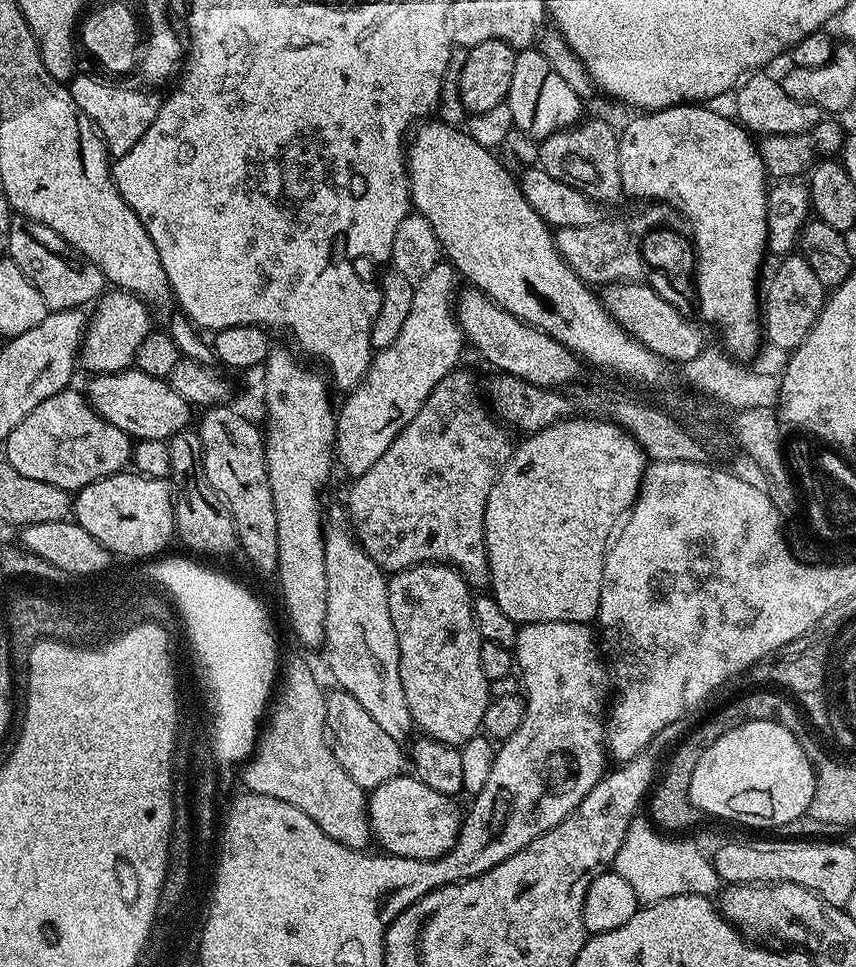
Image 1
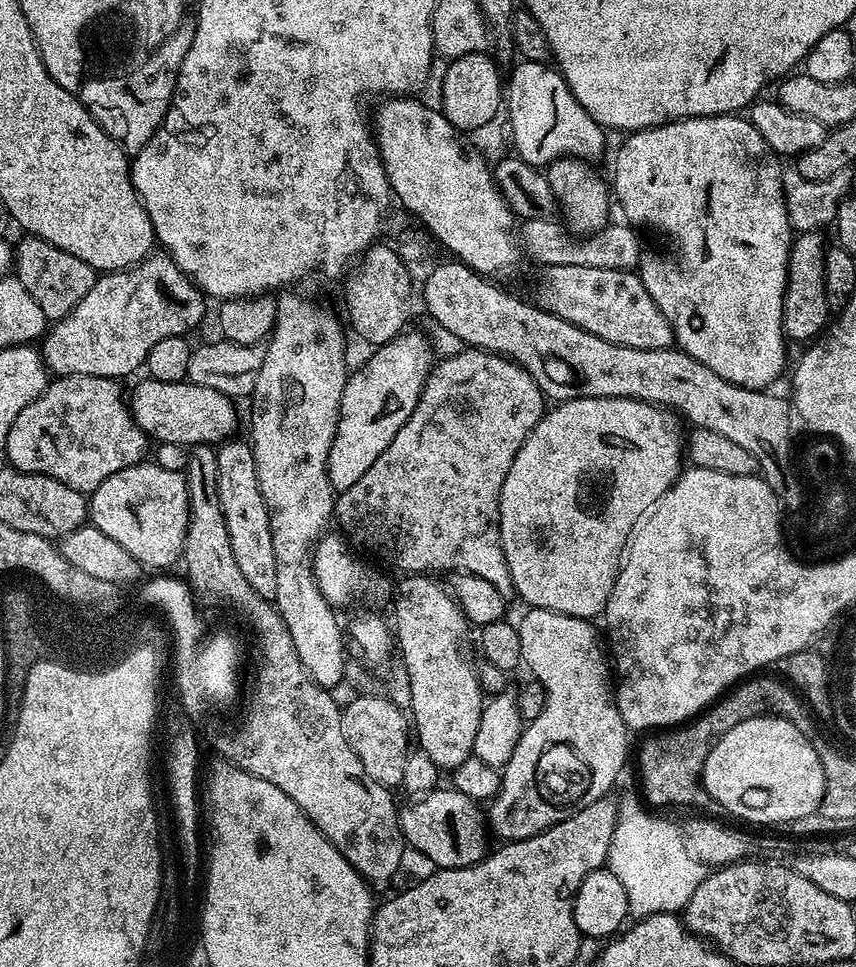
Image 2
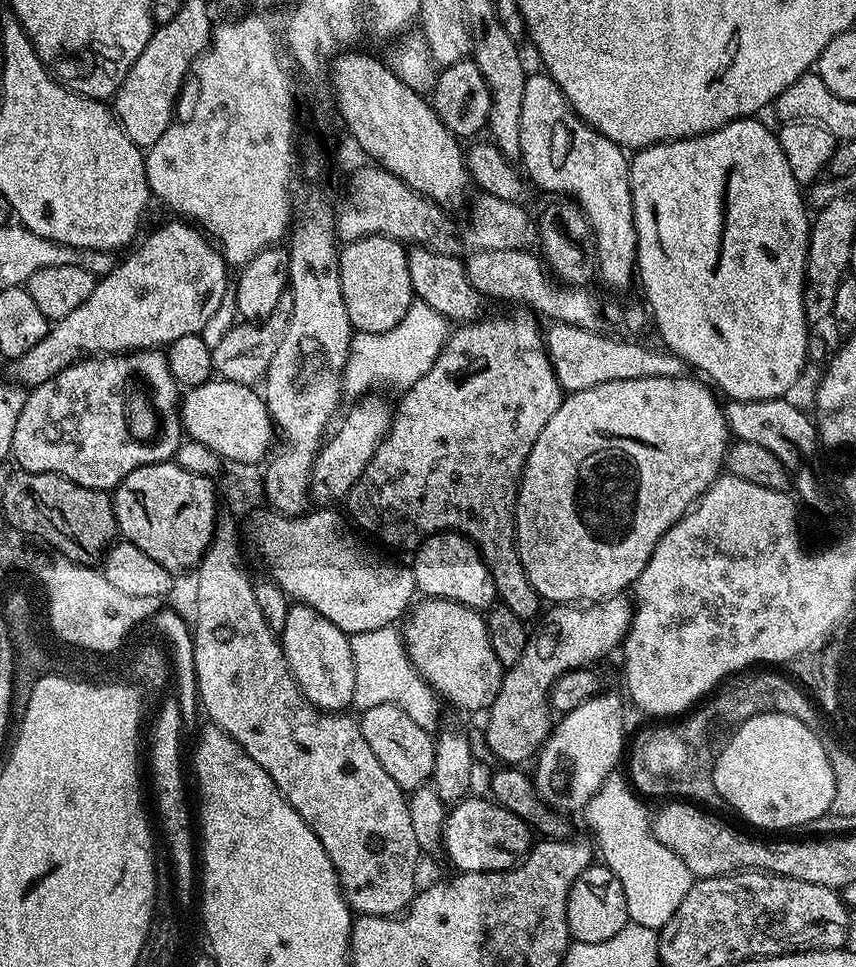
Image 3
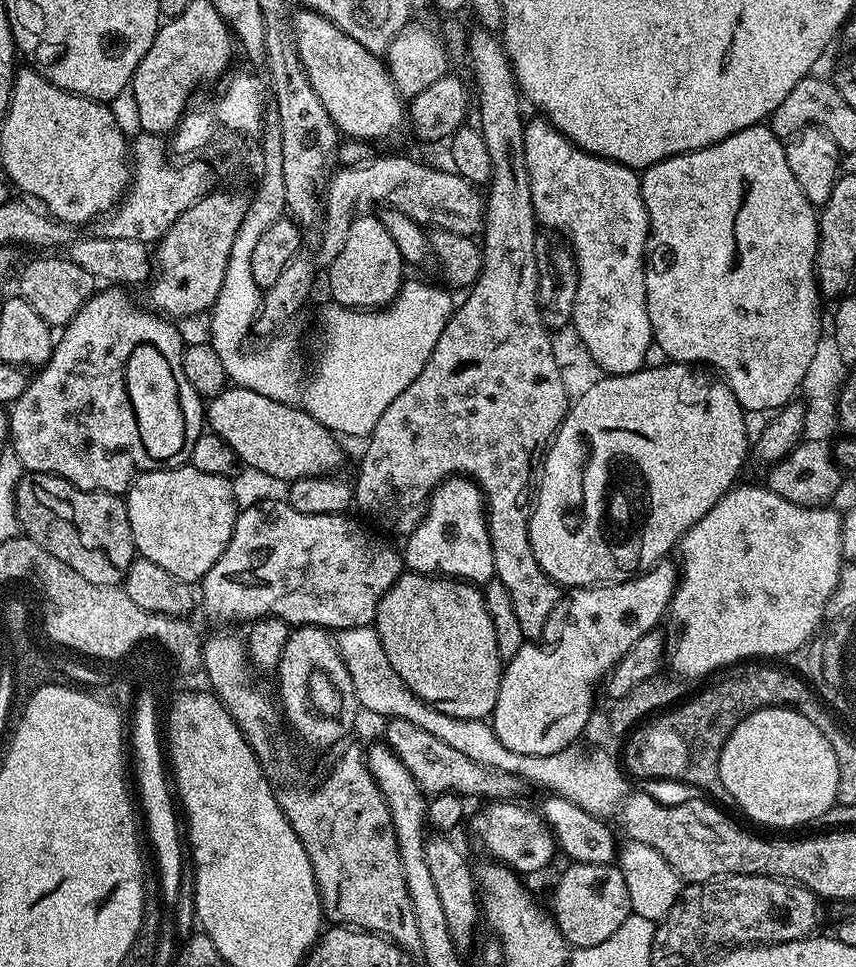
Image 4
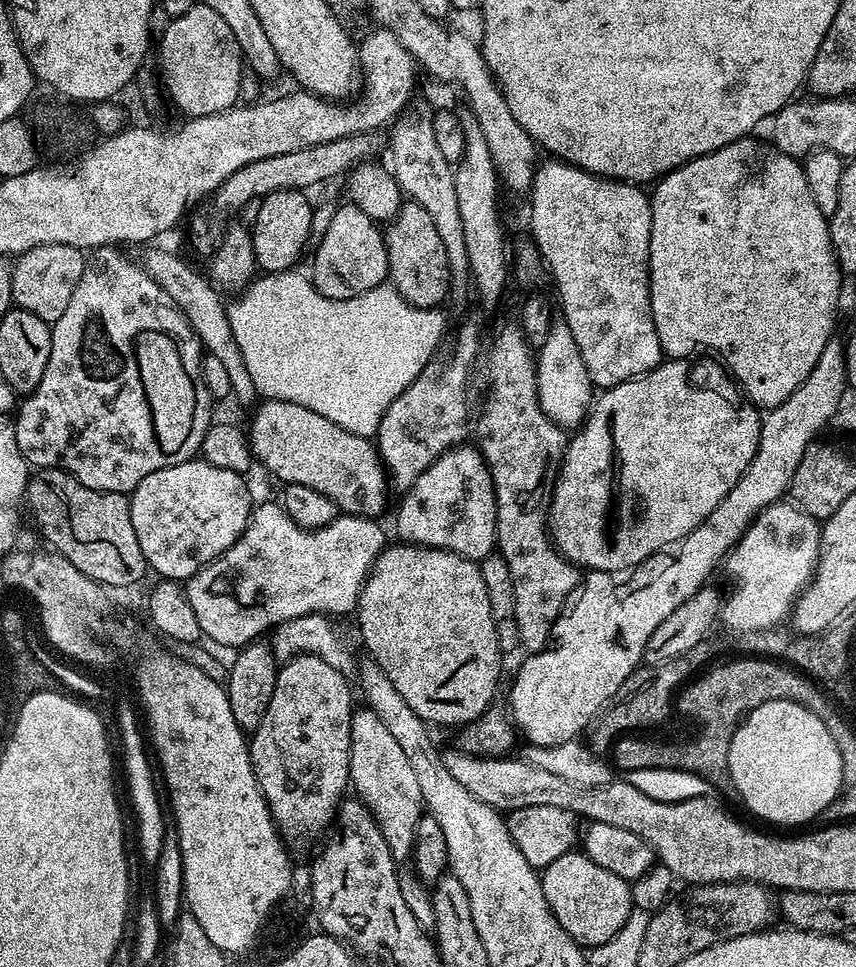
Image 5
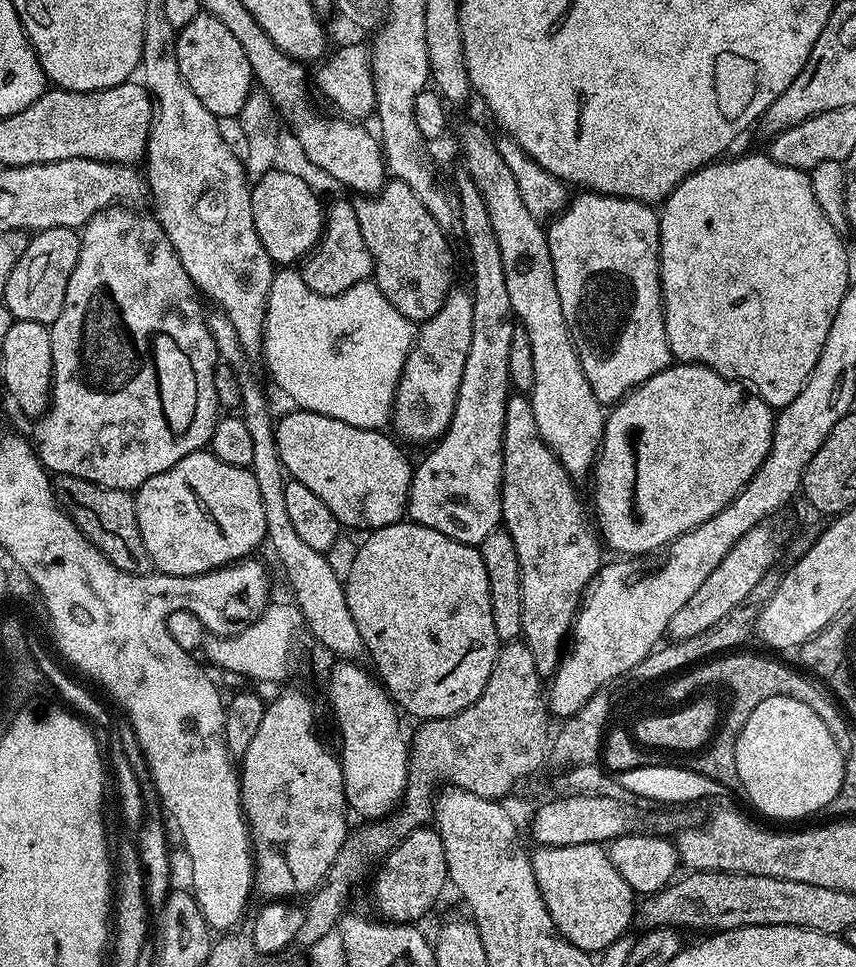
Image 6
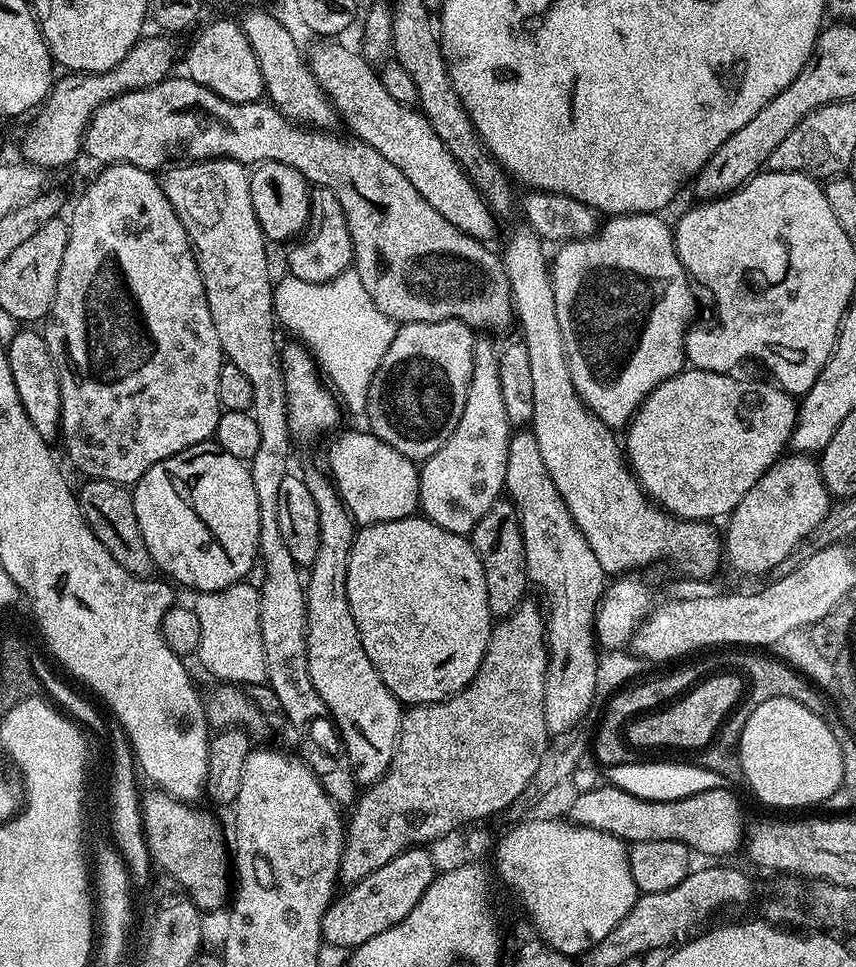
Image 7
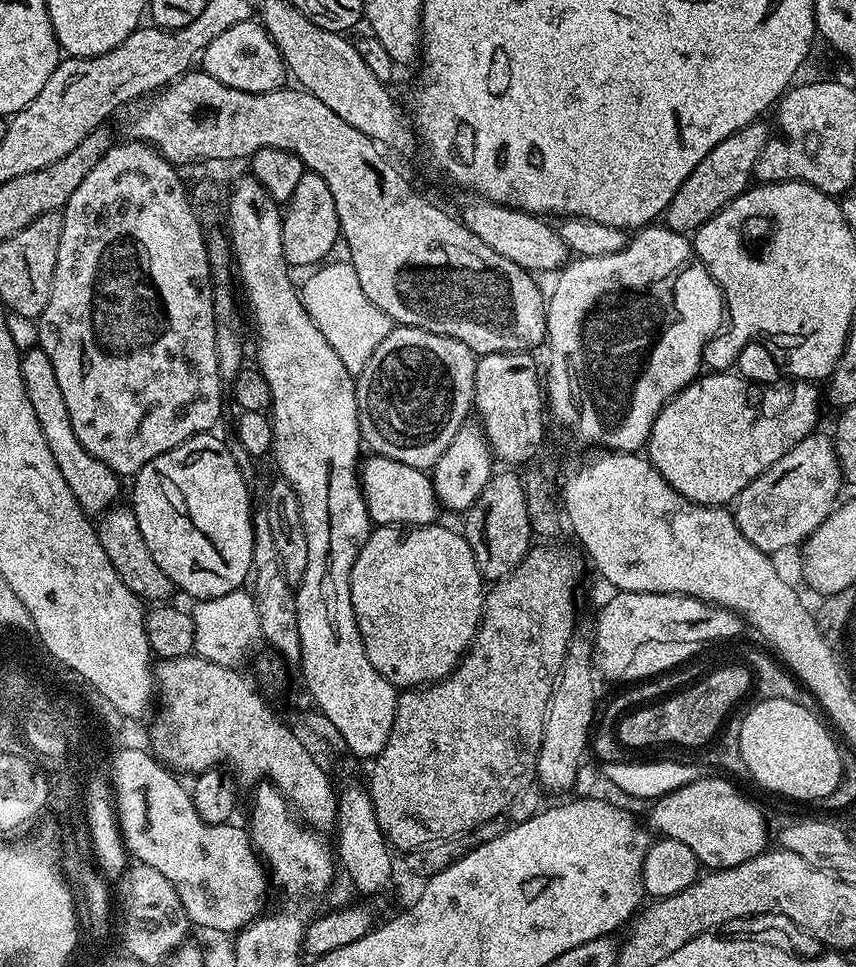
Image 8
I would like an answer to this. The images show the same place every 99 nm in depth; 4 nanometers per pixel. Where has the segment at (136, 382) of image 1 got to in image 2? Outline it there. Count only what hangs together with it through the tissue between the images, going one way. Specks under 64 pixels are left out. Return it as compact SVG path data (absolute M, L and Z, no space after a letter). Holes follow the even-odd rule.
M144 378L144 381L137 386L136 389L131 389L130 392L130 407L132 410L132 417L136 419L136 424L143 431L145 436L149 438L155 438L161 444L183 444L185 446L191 446L193 444L211 444L213 446L219 445L221 442L226 441L233 435L232 432L236 428L236 408L234 405L233 397L222 394L218 390L210 390L210 386L198 386L191 382L158 382L151 378Z

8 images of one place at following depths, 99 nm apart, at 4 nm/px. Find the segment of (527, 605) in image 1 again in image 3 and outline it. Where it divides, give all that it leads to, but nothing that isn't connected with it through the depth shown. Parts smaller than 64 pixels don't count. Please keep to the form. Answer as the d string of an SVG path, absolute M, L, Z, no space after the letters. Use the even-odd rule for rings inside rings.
M685 374L602 382L602 386L590 386L586 390L567 393L558 410L554 410L554 418L550 418L550 422L542 426L542 434L538 434L538 442L534 442L524 463L524 472L520 475L514 505L516 553L520 555L524 572L530 578L530 586L534 586L541 601L551 602L556 606L576 606L581 602L605 600L607 596L614 596L631 589L636 583L638 574L646 566L654 546L662 538L662 534L673 528L688 513L689 508L703 496L704 491L722 475L730 443L728 418L722 404L720 408L719 402L712 397L713 389L707 383L704 385L691 380L690 376Z

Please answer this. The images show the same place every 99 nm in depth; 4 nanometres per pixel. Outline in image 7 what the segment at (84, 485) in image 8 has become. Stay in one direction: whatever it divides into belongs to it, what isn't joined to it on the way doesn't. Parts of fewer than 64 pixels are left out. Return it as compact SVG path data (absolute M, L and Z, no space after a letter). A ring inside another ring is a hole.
M22 330L14 334L14 342L7 344L6 351L10 362L10 375L14 378L14 387L18 389L22 410L26 410L26 418L30 418L34 430L38 430L38 434L42 434L44 440L55 441L55 436L57 439L61 435L62 394L56 363L46 346L43 335L39 331Z

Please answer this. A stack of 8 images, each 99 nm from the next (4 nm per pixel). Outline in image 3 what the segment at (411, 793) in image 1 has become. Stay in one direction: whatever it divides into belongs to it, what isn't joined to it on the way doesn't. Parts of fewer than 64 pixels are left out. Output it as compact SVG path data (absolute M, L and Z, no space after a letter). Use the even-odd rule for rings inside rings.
M475 794L457 800L447 809L442 829L442 852L448 855L456 872L501 872L504 868L511 868L527 853L534 843L534 832L525 821L493 802L491 799L479 800Z

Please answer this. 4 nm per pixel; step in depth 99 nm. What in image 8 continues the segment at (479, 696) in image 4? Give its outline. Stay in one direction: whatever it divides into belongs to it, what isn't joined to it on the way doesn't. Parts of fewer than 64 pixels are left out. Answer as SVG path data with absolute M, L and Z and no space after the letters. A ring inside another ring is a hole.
M443 523L418 524L415 526L376 526L369 531L366 542L354 562L354 570L350 574L350 602L354 610L356 625L360 631L360 637L366 650L366 658L398 690L411 690L426 684L435 684L437 680L445 680L460 664L464 653L472 644L472 639L480 629L480 619L484 613L484 598L486 595L486 581L478 570L476 556L472 547L466 542L466 538L456 529L443 528Z

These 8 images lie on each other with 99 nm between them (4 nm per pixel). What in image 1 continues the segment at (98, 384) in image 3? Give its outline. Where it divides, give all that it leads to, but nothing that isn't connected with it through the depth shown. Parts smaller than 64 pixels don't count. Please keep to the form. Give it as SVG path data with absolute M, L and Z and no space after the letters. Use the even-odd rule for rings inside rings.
M72 386L63 388L58 394L46 398L46 402L34 406L34 410L30 410L30 414L26 414L26 418L22 418L18 426L14 426L6 441L6 462L14 470L18 470L18 474L26 474L26 478L38 478L38 482L50 482L50 486L58 486L69 494L90 486L90 482L98 482L115 472L125 471L132 458L134 443L133 437L118 430L118 426L112 426L110 422L106 422L106 418L96 413L83 391L75 392L74 389Z

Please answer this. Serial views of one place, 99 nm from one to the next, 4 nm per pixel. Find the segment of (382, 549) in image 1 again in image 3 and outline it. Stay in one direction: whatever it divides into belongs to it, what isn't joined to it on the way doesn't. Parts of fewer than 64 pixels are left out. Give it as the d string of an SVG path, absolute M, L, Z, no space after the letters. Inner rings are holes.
M512 310L509 316L461 323L457 327L460 329L449 335L430 370L414 386L403 389L404 397L400 405L395 405L388 432L358 482L354 482L346 501L347 519L365 537L373 536L388 548L415 550L437 532L455 530L467 536L488 563L499 603L522 618L534 615L542 607L542 601L534 586L530 586L530 578L516 553L516 490L526 458L534 442L538 442L538 434L542 434L542 426L554 418L554 410L558 410L566 395L548 360L539 322L531 311Z

